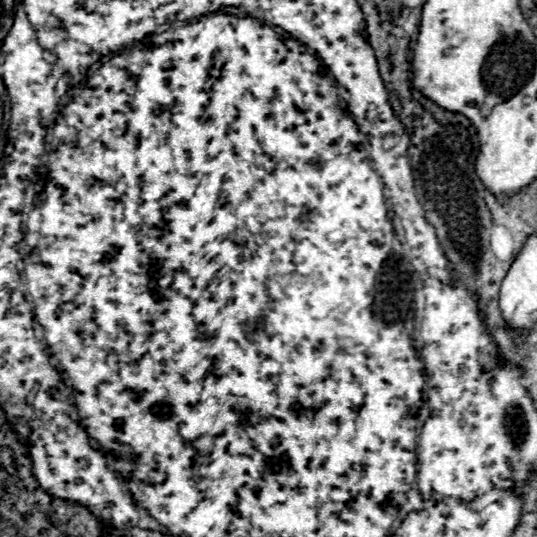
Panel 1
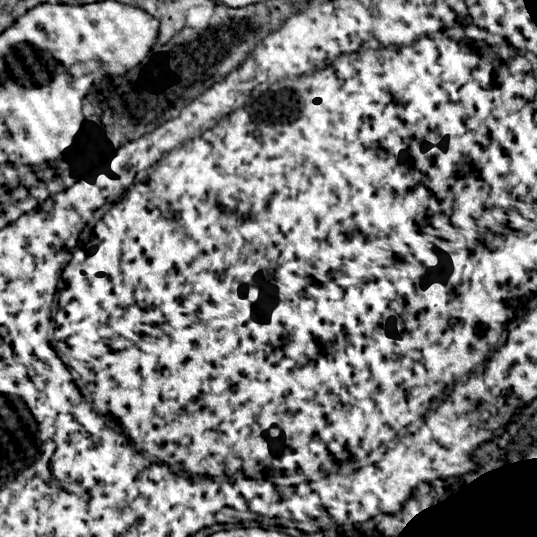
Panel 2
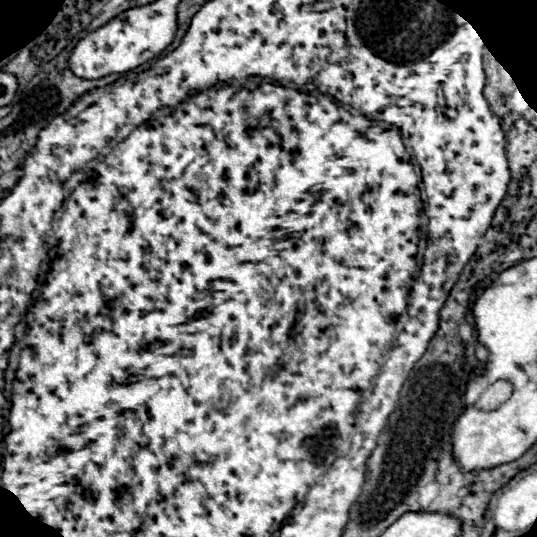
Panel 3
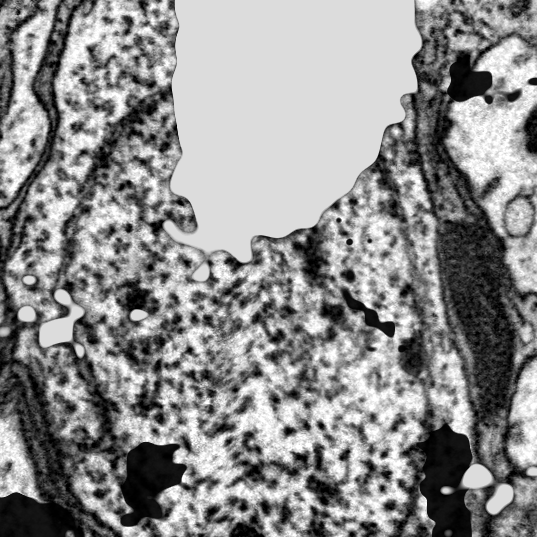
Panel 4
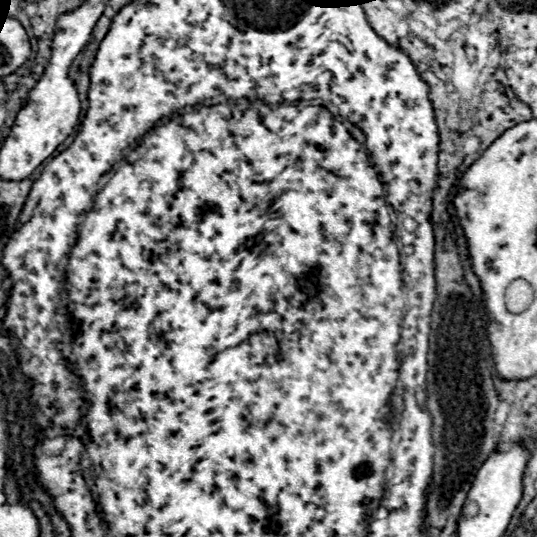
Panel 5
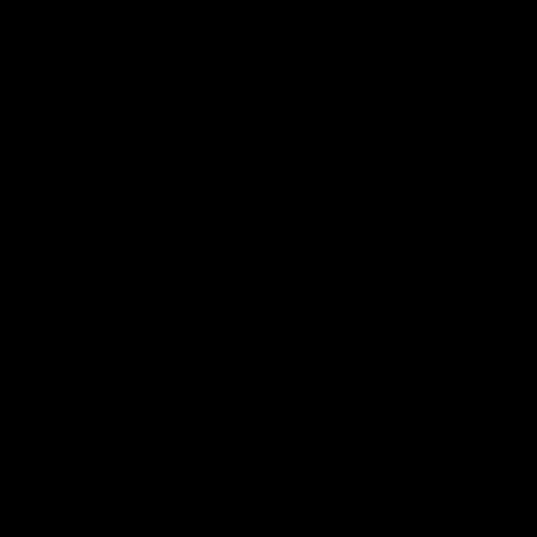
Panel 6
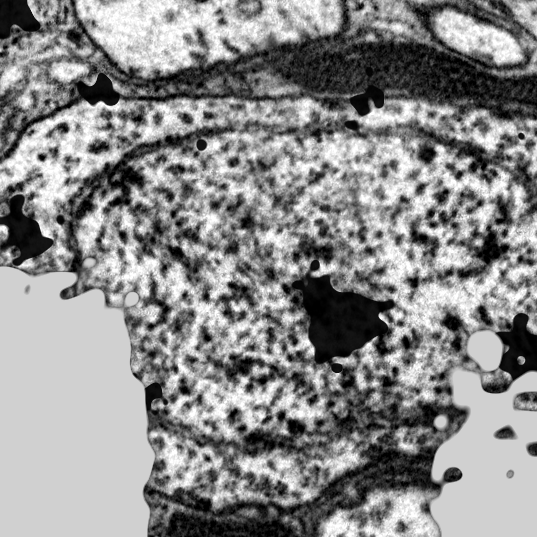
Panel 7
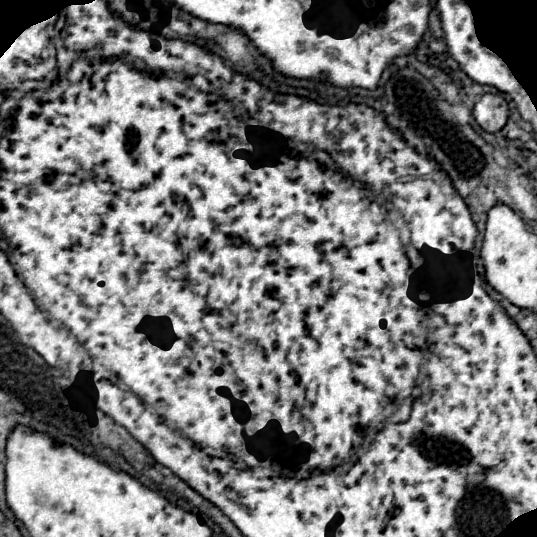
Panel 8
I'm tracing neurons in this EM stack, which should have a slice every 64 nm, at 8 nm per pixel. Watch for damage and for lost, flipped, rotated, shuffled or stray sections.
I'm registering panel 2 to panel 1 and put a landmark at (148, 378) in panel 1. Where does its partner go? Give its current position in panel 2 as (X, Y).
(427, 316)

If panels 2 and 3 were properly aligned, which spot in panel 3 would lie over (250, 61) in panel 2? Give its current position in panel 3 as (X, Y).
(366, 471)

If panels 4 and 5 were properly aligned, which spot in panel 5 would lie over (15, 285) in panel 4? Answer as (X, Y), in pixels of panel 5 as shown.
(11, 263)

